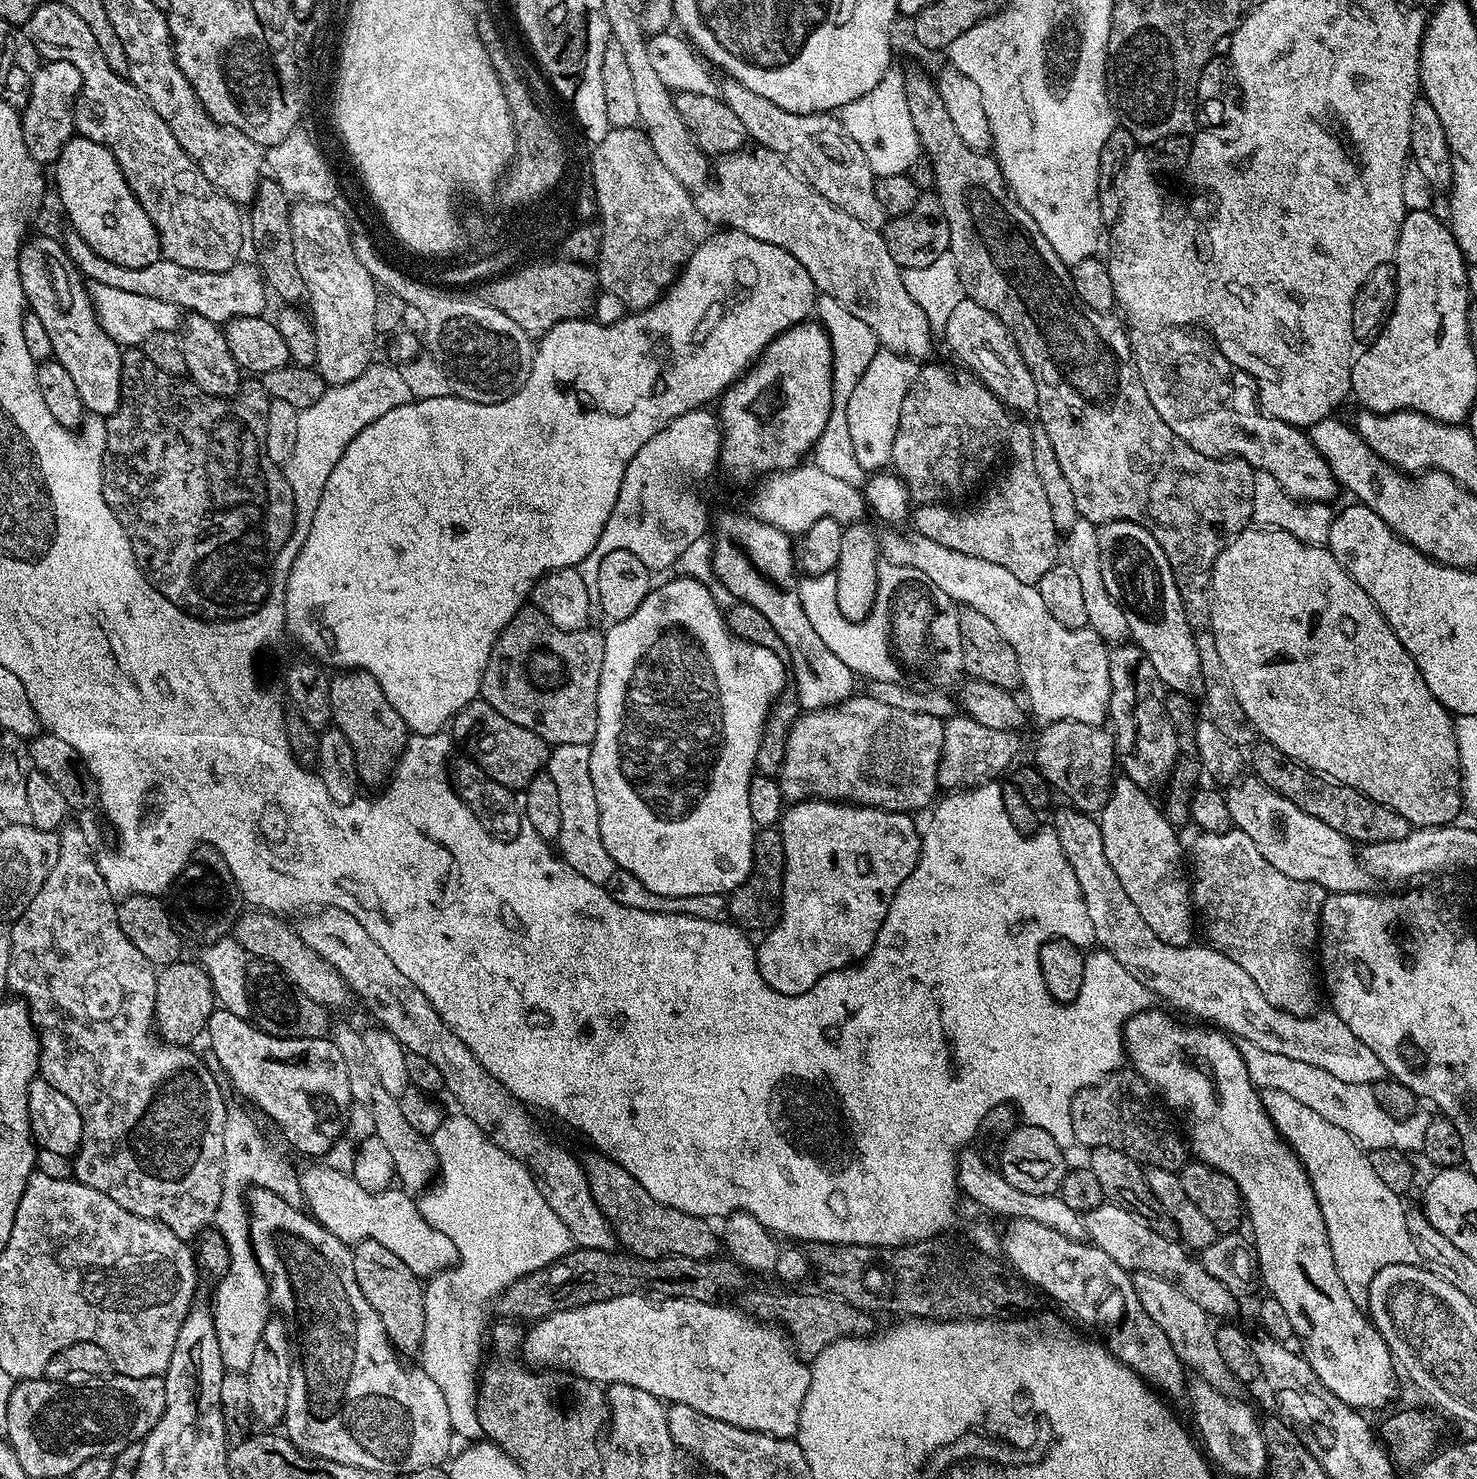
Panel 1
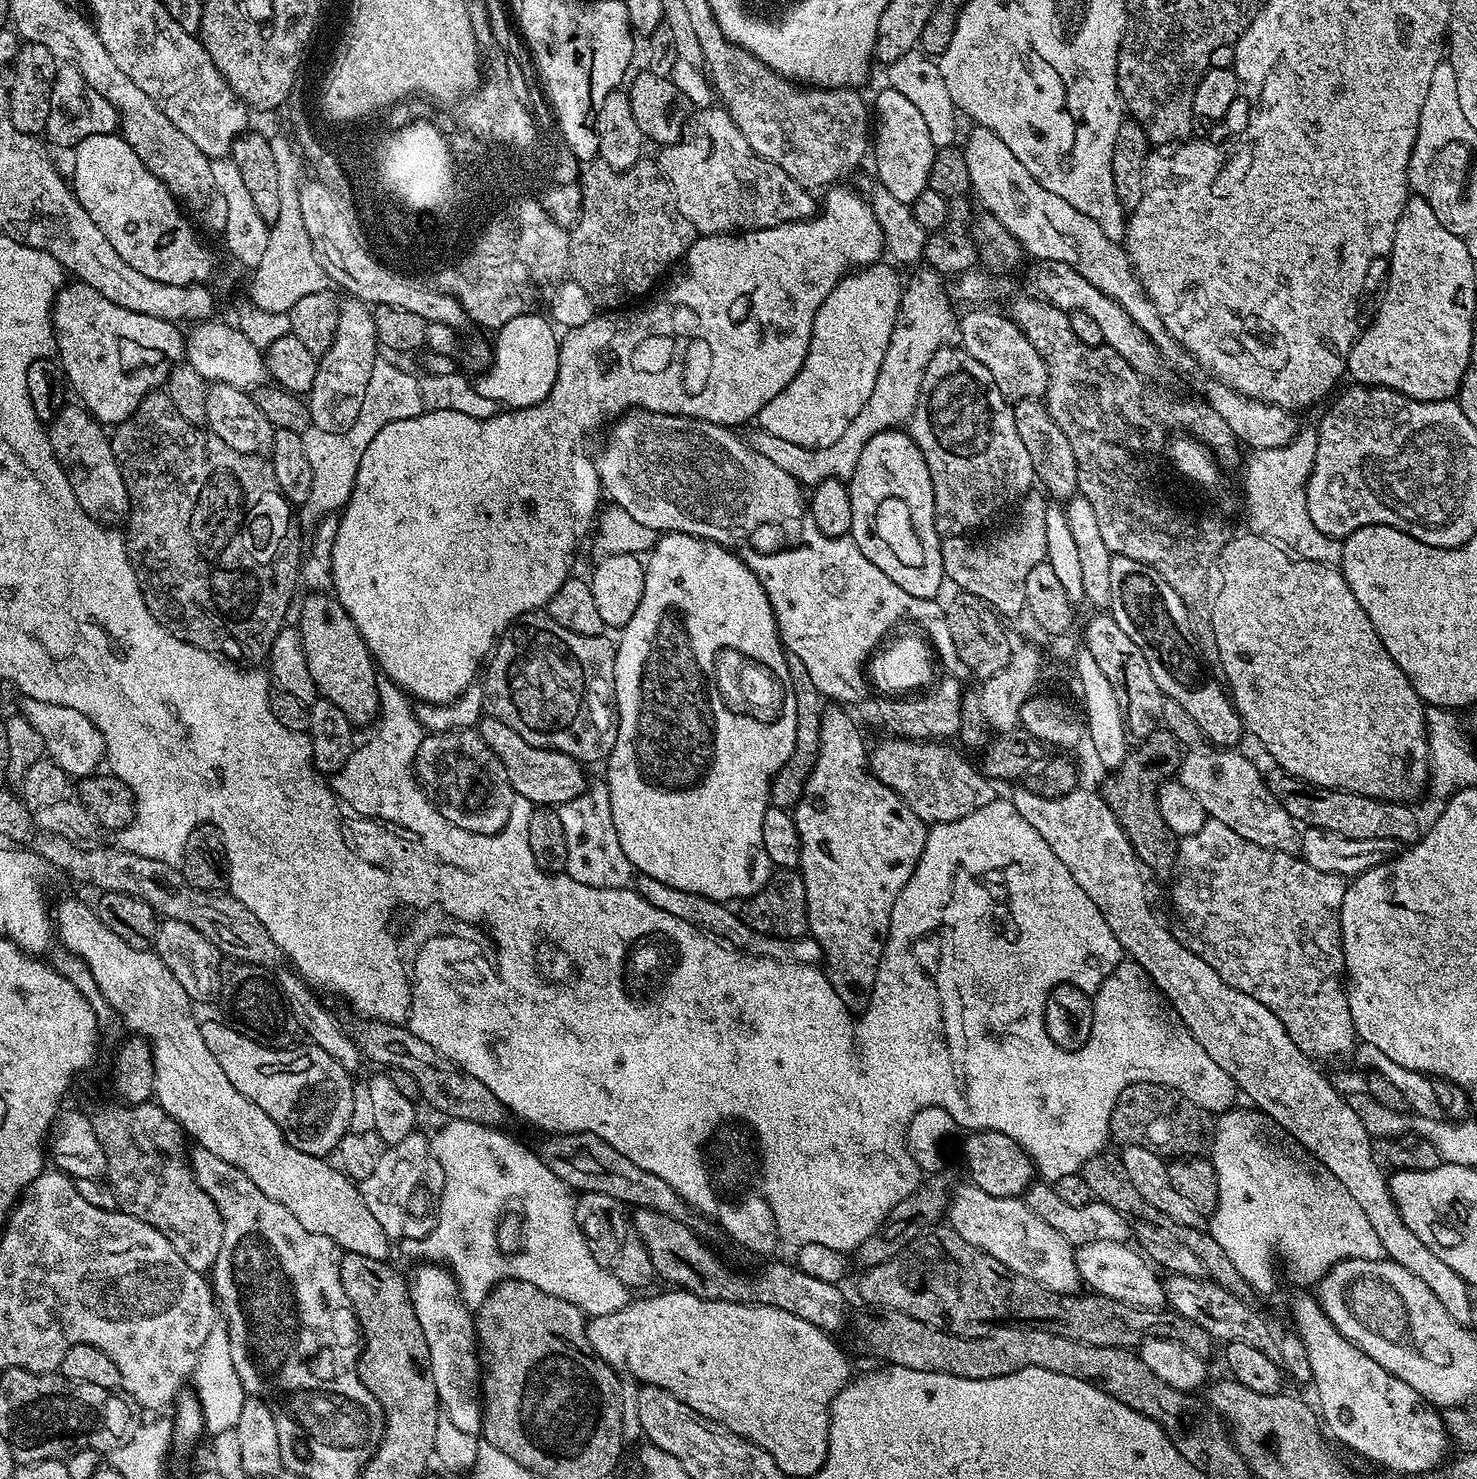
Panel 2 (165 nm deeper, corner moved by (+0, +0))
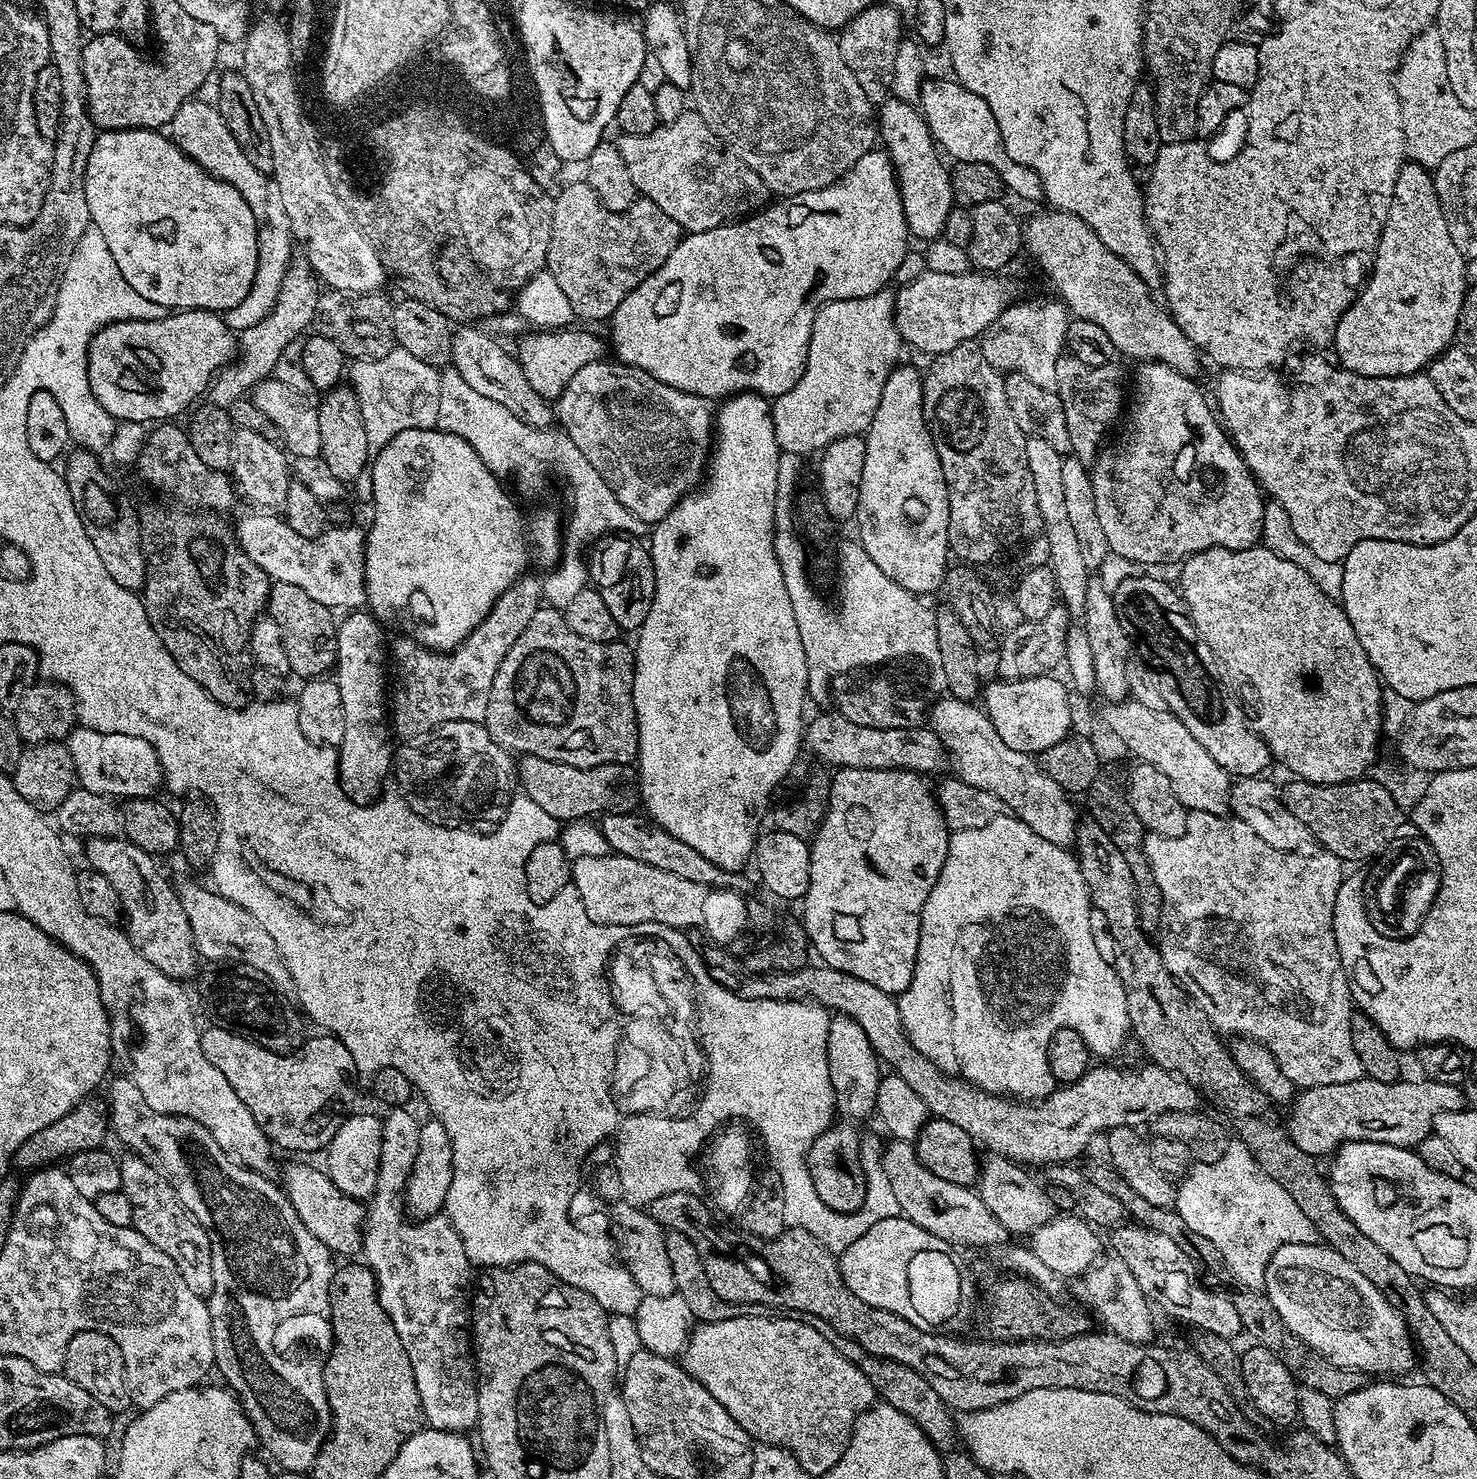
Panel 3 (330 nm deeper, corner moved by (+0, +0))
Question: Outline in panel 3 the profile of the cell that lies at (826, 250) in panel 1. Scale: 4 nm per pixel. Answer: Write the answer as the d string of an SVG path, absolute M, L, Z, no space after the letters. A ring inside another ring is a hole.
M686 110L674 122L657 126L650 134L621 135L618 147L626 170L630 170L630 182L634 182L637 193L645 200L654 201L657 206L685 233L714 230L726 222L735 222L760 211L769 203L770 193L766 182L746 166L733 152L725 149L724 143L706 126L706 122L694 110Z

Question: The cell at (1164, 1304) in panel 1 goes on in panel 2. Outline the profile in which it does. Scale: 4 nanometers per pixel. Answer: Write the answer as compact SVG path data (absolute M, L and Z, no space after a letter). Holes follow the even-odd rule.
M1090 1242L1075 1249L1076 1265L1081 1281L1088 1284L1093 1293L1118 1302L1126 1302L1135 1308L1165 1307L1165 1281L1161 1273L1131 1243L1125 1242Z

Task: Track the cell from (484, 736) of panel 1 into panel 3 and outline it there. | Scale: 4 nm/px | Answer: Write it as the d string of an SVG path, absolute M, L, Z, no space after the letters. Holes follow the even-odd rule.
M520 756L518 784L523 795L538 802L546 814L561 822L596 818L609 812L636 812L641 803L636 769L627 764L575 768L537 756Z

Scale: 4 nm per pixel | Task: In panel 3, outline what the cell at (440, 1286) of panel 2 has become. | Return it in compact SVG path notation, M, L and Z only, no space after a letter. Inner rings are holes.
M404 1106L391 1109L387 1113L389 1116L385 1115L382 1120L380 1177L376 1191L370 1197L372 1208L370 1204L366 1212L366 1227L362 1232L362 1260L376 1275L376 1289L382 1310L386 1310L390 1322L394 1322L394 1330L398 1330L398 1338L402 1338L402 1346L410 1358L410 1364L414 1366L414 1380L418 1386L418 1396L422 1398L427 1427L468 1434L471 1428L473 1431L478 1425L476 1365L470 1335L470 1289L474 1284L474 1265L468 1259L466 1246L458 1230L454 1230L447 1215L437 1214L419 1222L413 1222L406 1215L403 1194L416 1166L422 1139L422 1124L408 1110Z

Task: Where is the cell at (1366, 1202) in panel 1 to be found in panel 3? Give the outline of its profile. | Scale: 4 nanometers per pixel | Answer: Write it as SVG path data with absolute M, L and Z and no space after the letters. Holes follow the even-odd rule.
M1239 1142L1229 1143L1218 1162L1193 1163L1176 1188L1174 1210L1189 1230L1208 1240L1224 1259L1229 1274L1248 1288L1244 1290L1263 1289L1266 1266L1282 1246L1315 1244L1318 1240L1316 1227L1298 1210L1298 1202L1260 1169L1252 1153Z

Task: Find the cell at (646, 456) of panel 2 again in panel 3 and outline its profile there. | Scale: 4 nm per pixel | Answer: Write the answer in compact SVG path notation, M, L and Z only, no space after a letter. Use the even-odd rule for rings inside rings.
M597 362L590 366L582 366L578 370L578 374L574 374L574 378L570 378L566 390L562 390L558 401L558 424L560 420L559 427L568 433L574 446L578 446L578 450L582 450L582 454L586 454L586 462L590 462L590 466L594 466L594 470L598 470L598 474L602 474L602 478L606 478L610 490L614 490L618 502L622 502L622 506L626 506L626 510L630 510L630 514L638 514L638 518L642 518L642 522L654 526L662 518L666 518L666 514L670 514L670 510L674 510L676 503L683 496L688 495L701 483L702 473L705 471L710 453L714 448L714 412L713 409L708 409L711 408L709 401L694 394L686 394L684 390L674 390L674 386L666 386L666 382L658 382L658 378L646 374L646 370L638 370L634 366L619 362L604 363Z

